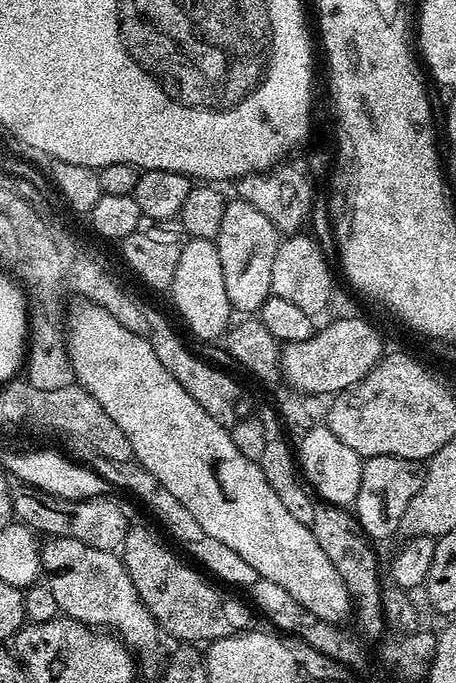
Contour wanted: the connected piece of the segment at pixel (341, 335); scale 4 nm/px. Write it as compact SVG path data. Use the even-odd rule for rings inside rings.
M344 316L321 327L306 342L290 342L280 349L280 376L297 393L332 396L366 378L385 355L384 340L368 320Z

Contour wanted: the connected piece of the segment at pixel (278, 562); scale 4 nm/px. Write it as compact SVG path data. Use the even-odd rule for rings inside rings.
M81 299L69 312L67 309L66 343L72 369L76 371L75 383L98 400L115 425L128 436L136 464L147 470L190 510L191 517L202 526L205 536L230 546L257 571L259 579L268 580L286 590L309 617L312 615L317 621L333 626L339 625L339 620L347 616L349 619L353 606L348 587L342 582L342 574L334 570L334 562L330 562L322 546L318 546L318 538L314 538L311 527L303 519L294 518L282 506L259 463L246 458L246 454L234 446L231 431L215 421L190 396L182 383L175 380L170 370L162 366L148 336L126 330L114 314L91 300Z

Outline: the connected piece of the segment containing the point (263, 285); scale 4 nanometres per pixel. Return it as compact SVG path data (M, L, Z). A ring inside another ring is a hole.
M239 198L228 200L226 215L222 217L222 227L215 241L218 258L222 261L222 274L226 277L226 296L237 313L259 313L266 298L272 295L274 254L278 254L281 239L274 222L270 222L262 210Z

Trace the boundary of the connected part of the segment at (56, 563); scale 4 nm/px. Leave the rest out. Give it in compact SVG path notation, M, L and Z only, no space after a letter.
M54 536L43 541L40 562L47 586L63 615L87 624L89 629L115 634L139 657L143 667L155 666L162 641L160 625L142 602L138 590L134 590L134 582L130 582L130 574L116 552L98 550L98 546L78 542L78 538Z

